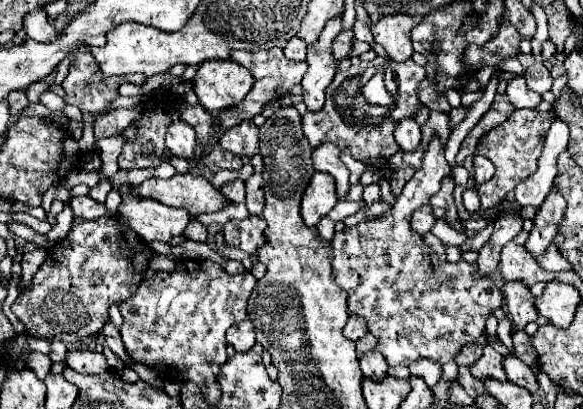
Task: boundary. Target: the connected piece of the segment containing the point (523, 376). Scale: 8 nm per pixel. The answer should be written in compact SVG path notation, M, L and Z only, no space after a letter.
M508 354L508 356L504 356L502 364L504 364L504 372L506 372L510 382L514 382L514 384L518 384L530 392L538 390L538 380L536 380L532 368L526 366L518 356Z

